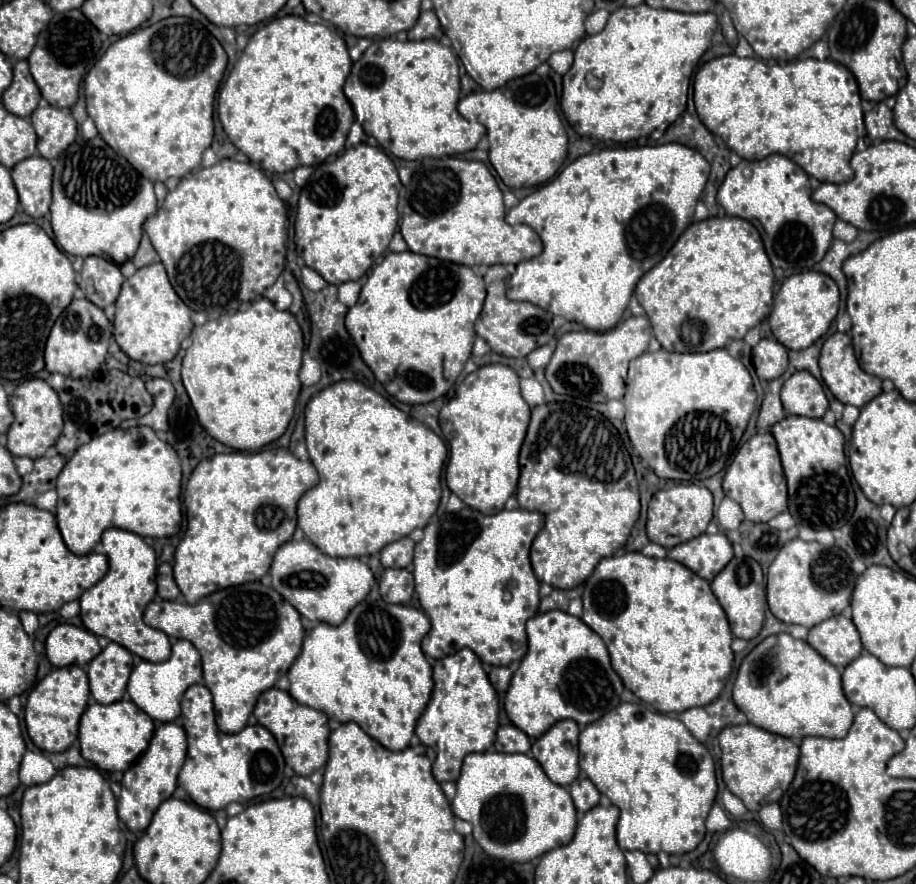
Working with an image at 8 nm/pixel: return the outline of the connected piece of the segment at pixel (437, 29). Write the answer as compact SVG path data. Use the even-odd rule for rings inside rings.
M432 10L422 12L416 26L408 30L408 40L424 40L424 38L440 38L442 36L442 26Z

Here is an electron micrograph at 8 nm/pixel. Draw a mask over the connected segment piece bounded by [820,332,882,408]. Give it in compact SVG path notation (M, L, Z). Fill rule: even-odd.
M836 332L832 334L824 346L822 346L822 352L820 352L820 370L822 370L822 378L826 382L826 386L830 388L830 392L842 402L842 404L852 404L852 406L858 406L862 408L864 404L868 404L874 396L878 396L882 392L882 380L878 376L872 376L872 374L866 374L856 356L854 356L854 348L852 348L852 340L848 334L842 334L842 332Z

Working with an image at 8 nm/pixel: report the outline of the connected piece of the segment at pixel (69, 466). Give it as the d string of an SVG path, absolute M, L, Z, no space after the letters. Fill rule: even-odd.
M136 426L128 430L112 430L102 436L92 438L88 444L80 446L72 458L66 462L64 470L58 476L58 528L70 552L88 554L100 542L100 536L108 528L130 530L138 536L162 538L178 532L182 510L180 510L180 486L182 486L182 468L176 450L160 440L152 428Z

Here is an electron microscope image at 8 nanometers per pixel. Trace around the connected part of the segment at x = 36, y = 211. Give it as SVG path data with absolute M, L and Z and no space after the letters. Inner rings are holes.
M42 156L26 158L12 168L12 180L16 184L22 210L32 218L46 216L52 202L50 162Z

